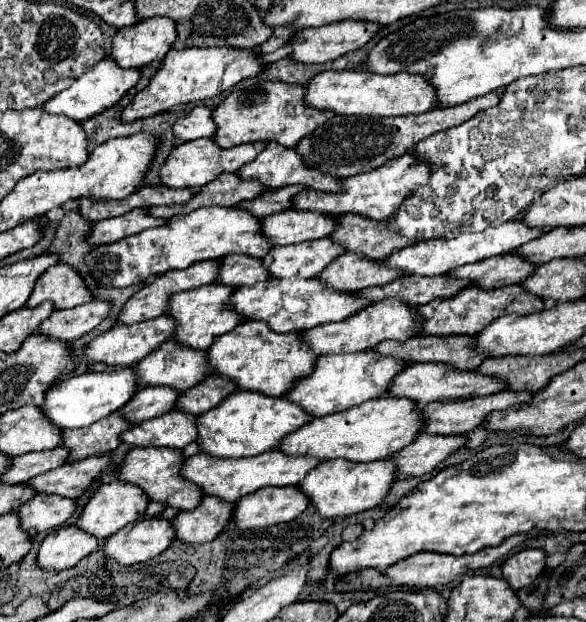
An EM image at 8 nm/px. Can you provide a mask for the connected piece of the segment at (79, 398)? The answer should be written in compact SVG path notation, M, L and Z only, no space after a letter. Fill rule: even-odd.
M120 368L114 372L86 372L80 376L72 376L66 380L56 382L46 390L44 404L40 406L44 416L60 430L74 430L74 428L84 428L90 426L92 422L106 418L108 414L116 412L118 408L124 406L132 398L132 394L138 390L134 372L132 368ZM122 382L128 390L122 390Z

